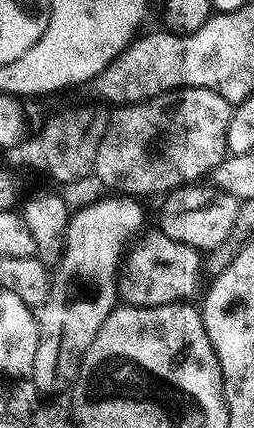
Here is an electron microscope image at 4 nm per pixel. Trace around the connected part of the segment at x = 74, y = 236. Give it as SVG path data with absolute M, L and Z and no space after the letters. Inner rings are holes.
M110 198L114 199L102 199L99 203L90 203L87 207L82 207L79 211L75 210L71 214L70 224L66 226L64 232L62 258L56 264L58 272L56 270L53 272L48 297L36 308L38 340L36 359L32 361L32 373L29 378L46 394L46 397L53 396L50 395L53 391L65 392L71 386L88 345L96 341L96 333L100 325L104 325L104 321L116 306L116 300L119 298L116 274L120 269L120 258L131 240L147 226L146 211L138 204L141 202L137 198Z

